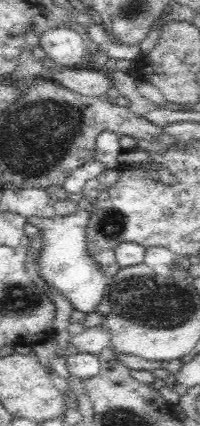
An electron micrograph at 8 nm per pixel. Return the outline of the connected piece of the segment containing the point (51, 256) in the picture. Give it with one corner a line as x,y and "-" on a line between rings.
78,210
69,216
53,216
39,218
26,217
43,234
43,249
39,259
40,276
46,285
61,291
77,311
91,313
96,311
98,303
103,299
109,279
86,246
86,227
90,218
87,211

